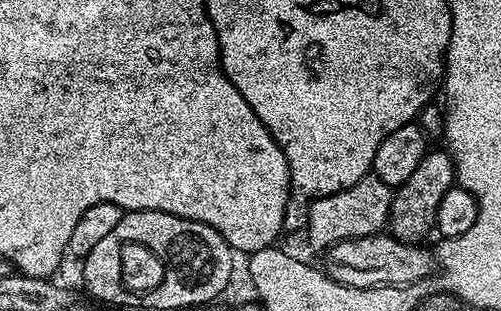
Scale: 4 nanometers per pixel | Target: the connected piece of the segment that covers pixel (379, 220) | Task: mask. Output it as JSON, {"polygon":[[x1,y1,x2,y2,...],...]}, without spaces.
{"polygon":[[369,173,350,188,330,196,315,198,309,204,309,221,304,230,311,247,326,251,344,239,370,237,372,234,383,232,389,224,393,194,391,186]]}

